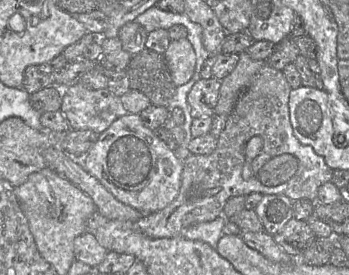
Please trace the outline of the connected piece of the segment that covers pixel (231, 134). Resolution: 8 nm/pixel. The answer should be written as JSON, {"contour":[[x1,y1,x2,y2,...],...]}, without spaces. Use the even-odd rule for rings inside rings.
{"contour":[[265,64,227,116,216,149,208,155,190,154,183,162,177,197,162,210,133,222,135,228,150,238,183,236,186,229,223,215,223,208,230,197,251,193,285,195,292,201,316,201,319,187,331,181,333,170,311,146,302,145,294,135,289,112,291,90,281,70],[253,137,262,140,262,149,250,163,251,178,244,180,242,173,247,145]]}

